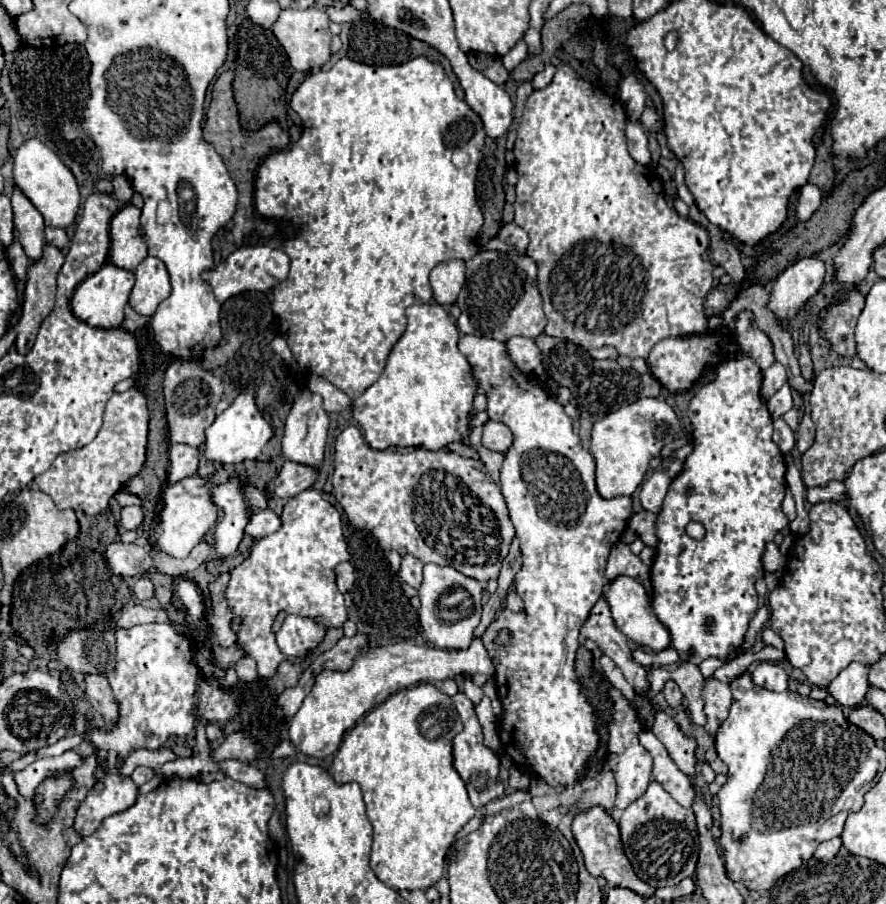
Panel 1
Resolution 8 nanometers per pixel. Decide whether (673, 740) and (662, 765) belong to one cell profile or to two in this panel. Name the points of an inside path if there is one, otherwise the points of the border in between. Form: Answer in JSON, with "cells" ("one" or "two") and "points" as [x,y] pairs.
{"cells":"two","points":[[650,730],[665,745],[677,767],[685,775],[692,778]]}

